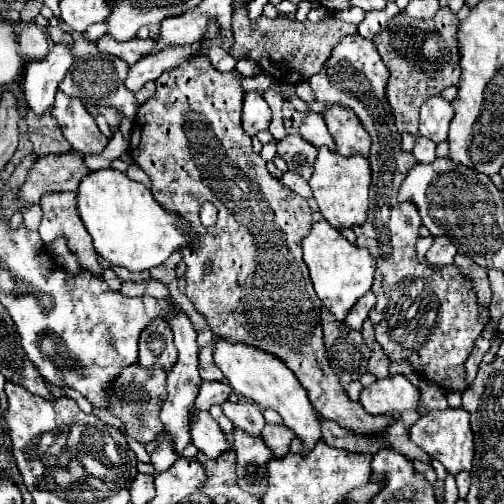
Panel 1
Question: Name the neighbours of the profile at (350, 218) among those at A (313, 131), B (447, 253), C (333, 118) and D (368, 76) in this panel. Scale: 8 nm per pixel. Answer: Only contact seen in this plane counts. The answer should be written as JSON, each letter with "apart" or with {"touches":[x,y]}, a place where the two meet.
{"A":{"touches":[327,148]},"B":"apart","C":{"touches":[351,155]},"D":{"touches":[368,195]}}

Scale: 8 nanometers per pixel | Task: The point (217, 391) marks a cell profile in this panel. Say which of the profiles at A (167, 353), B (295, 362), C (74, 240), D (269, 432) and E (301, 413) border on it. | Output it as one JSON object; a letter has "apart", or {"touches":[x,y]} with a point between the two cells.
{"A":"apart","B":"apart","C":"apart","D":"apart","E":{"touches":[229,385]}}

